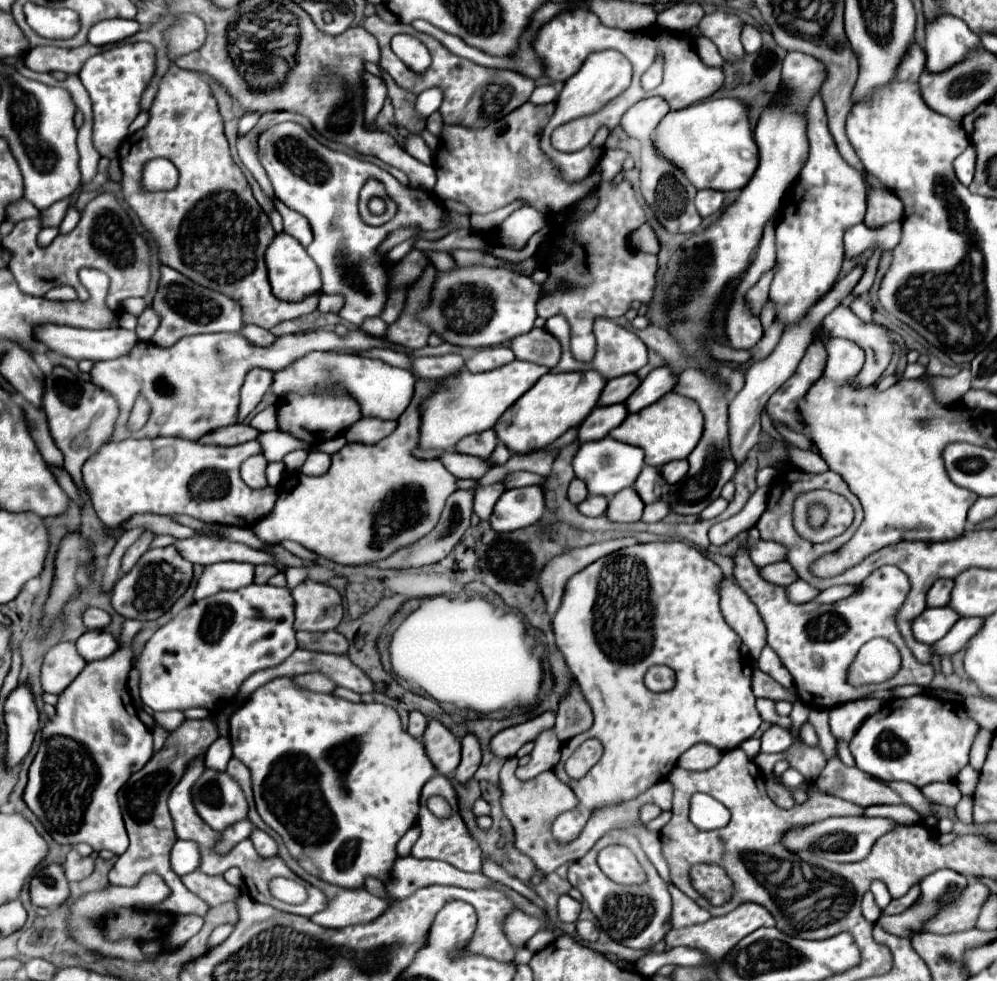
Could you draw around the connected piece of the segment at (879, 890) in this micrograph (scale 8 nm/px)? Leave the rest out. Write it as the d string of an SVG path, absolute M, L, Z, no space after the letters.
M878 879L872 883L870 891L874 893L874 897L876 897L876 903L878 903L878 907L880 907L880 909L884 909L884 907L886 907L886 905L892 901L888 887L886 887L882 881L878 881Z

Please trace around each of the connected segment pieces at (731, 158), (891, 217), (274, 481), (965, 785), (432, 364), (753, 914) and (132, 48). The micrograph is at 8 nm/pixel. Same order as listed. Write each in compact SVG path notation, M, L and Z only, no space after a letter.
M710 99L666 113L654 129L652 145L656 153L680 169L696 189L738 191L750 181L758 163L748 113L736 99Z
M868 185L868 211L864 225L870 229L880 229L888 223L902 219L902 201L888 189Z
M274 461L274 463L268 463L268 469L266 469L266 477L268 477L268 485L270 487L276 487L280 483L280 477L284 473L284 463L282 461Z
M967 765L958 774L956 785L962 795L971 795L974 793L978 781L979 772Z
M450 353L442 357L418 357L412 363L414 373L422 379L440 379L452 375L464 367L464 357L460 353Z
M742 903L740 907L736 907L734 911L730 911L728 915L722 917L710 917L706 923L700 925L690 925L690 927L682 927L682 929L672 929L666 935L666 945L668 947L678 947L678 945L686 945L686 947L698 947L704 949L704 953L708 953L712 959L722 959L742 937L750 935L752 931L760 929L760 927L772 927L774 925L774 917L770 915L770 911L758 903Z
M126 43L106 49L90 57L82 71L80 79L92 99L92 141L96 151L102 157L116 159L120 143L128 137L128 127L132 119L140 113L140 95L154 75L154 47L150 43Z

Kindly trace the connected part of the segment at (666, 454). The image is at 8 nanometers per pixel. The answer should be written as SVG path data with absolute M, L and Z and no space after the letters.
M674 391L662 395L656 403L644 407L638 413L630 413L616 429L612 429L608 435L612 435L616 441L624 441L636 447L642 447L646 457L644 463L652 467L662 467L664 463L686 459L696 443L700 441L704 431L704 415L694 399L676 395Z

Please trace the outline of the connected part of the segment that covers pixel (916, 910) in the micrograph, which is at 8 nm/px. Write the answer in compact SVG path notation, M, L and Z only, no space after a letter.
M940 869L927 875L919 886L920 897L906 911L898 915L882 915L880 925L884 931L894 933L896 937L912 937L918 931L924 931L924 925L932 917L936 917L946 905L960 897L960 893L968 887L968 881L956 871Z

